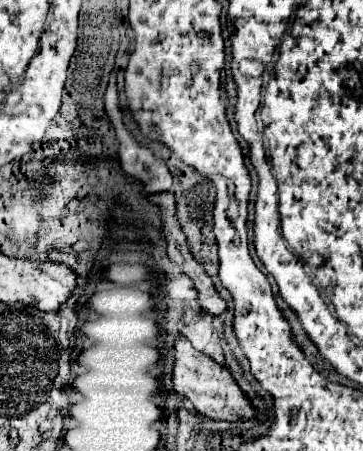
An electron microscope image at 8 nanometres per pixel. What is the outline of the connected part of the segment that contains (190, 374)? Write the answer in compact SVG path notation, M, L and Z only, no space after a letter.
M184 337L176 341L174 349L176 349L176 365L174 365L174 377L172 377L174 389L176 393L190 399L200 415L206 415L208 419L216 419L216 421L248 421L256 417L254 405L238 387L236 379L230 375L226 367L218 365L212 357L196 351L190 345L190 341Z

